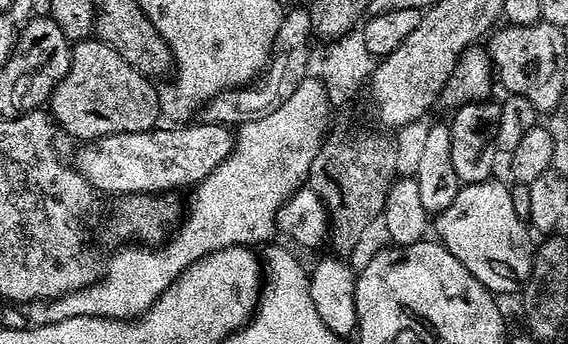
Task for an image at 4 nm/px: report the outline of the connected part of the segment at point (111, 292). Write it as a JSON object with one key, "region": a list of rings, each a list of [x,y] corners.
{"region":[[[305,77],[303,82],[301,82],[299,84],[299,86],[297,86],[295,88],[294,93],[292,93],[290,95],[290,97],[287,98],[287,100],[285,102],[281,103],[279,107],[277,107],[275,110],[273,110],[271,112],[268,112],[268,114],[266,114],[265,116],[259,117],[258,120],[249,120],[246,124],[242,124],[242,125],[240,125],[240,127],[238,127],[236,129],[236,132],[235,132],[234,138],[233,138],[233,148],[229,152],[229,157],[226,158],[225,161],[222,162],[222,164],[220,164],[219,166],[215,166],[215,170],[211,174],[207,174],[207,178],[203,178],[201,180],[201,183],[196,185],[196,187],[194,187],[192,189],[191,195],[193,195],[193,197],[190,198],[189,204],[188,204],[188,200],[187,200],[187,211],[184,213],[183,219],[180,221],[180,223],[178,223],[176,225],[175,231],[172,233],[172,235],[170,235],[168,237],[168,239],[166,239],[164,241],[164,243],[162,243],[160,245],[160,247],[157,247],[157,246],[121,246],[121,247],[118,247],[121,249],[119,249],[118,252],[115,253],[114,256],[111,257],[109,261],[107,259],[104,261],[103,271],[102,271],[101,275],[98,276],[97,281],[95,281],[93,284],[88,284],[88,286],[86,286],[86,288],[80,288],[79,290],[75,290],[74,292],[68,292],[67,294],[63,294],[62,296],[57,296],[53,300],[33,300],[30,302],[30,304],[24,305],[23,312],[25,312],[26,318],[29,319],[26,321],[28,321],[28,323],[30,325],[36,326],[38,324],[54,324],[55,322],[63,322],[67,318],[79,318],[80,316],[102,316],[103,318],[111,318],[112,320],[128,320],[134,316],[140,316],[141,313],[145,312],[146,309],[151,307],[152,304],[155,302],[155,298],[159,298],[159,294],[163,294],[163,290],[167,290],[167,286],[171,286],[171,282],[175,282],[175,278],[179,278],[179,274],[183,274],[183,270],[187,270],[187,266],[191,266],[197,260],[202,260],[202,258],[204,256],[206,256],[207,254],[211,254],[215,250],[229,248],[230,245],[232,245],[232,244],[239,244],[242,246],[258,246],[257,244],[262,243],[261,245],[264,245],[266,242],[269,242],[269,241],[264,242],[264,240],[271,239],[273,235],[277,236],[278,232],[279,232],[278,227],[277,227],[277,223],[276,223],[276,215],[278,214],[279,208],[282,206],[282,204],[284,204],[285,201],[287,201],[287,199],[290,197],[290,195],[292,195],[292,193],[296,192],[296,190],[302,185],[304,178],[309,173],[310,162],[313,160],[313,153],[318,150],[318,148],[321,145],[322,138],[324,137],[323,130],[325,128],[325,122],[327,120],[328,112],[329,113],[331,112],[331,107],[329,105],[329,101],[327,100],[327,94],[326,94],[326,90],[324,88],[323,84],[321,83],[321,81],[319,81],[315,78]]]}

